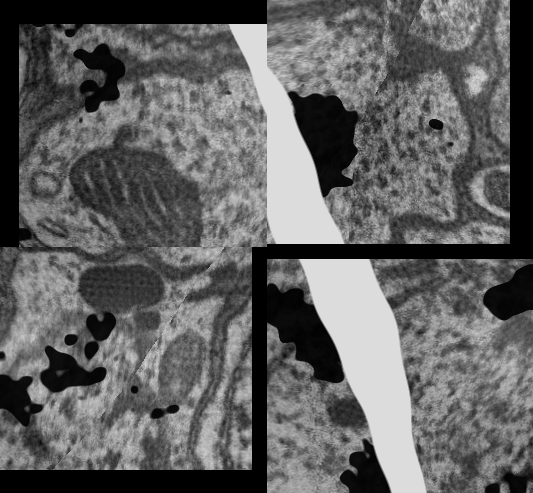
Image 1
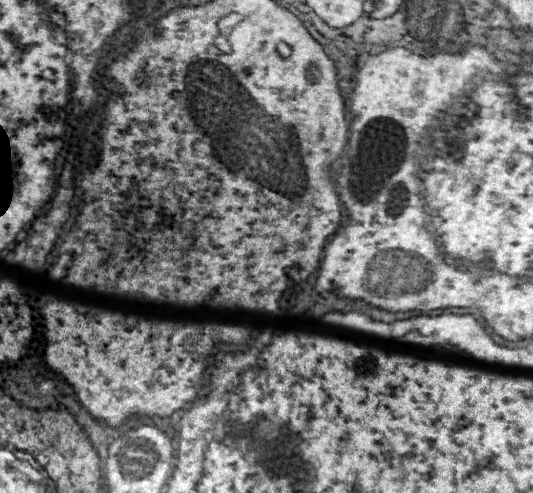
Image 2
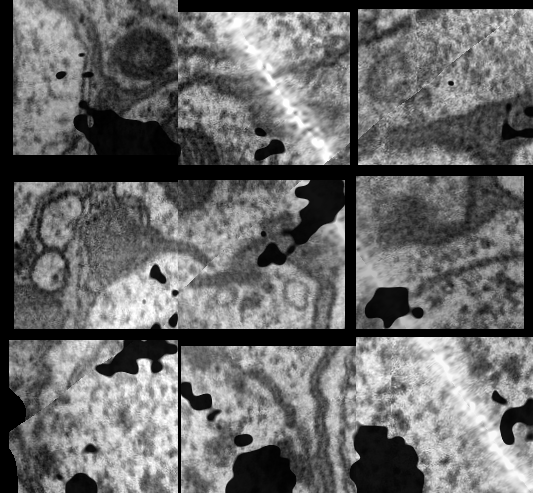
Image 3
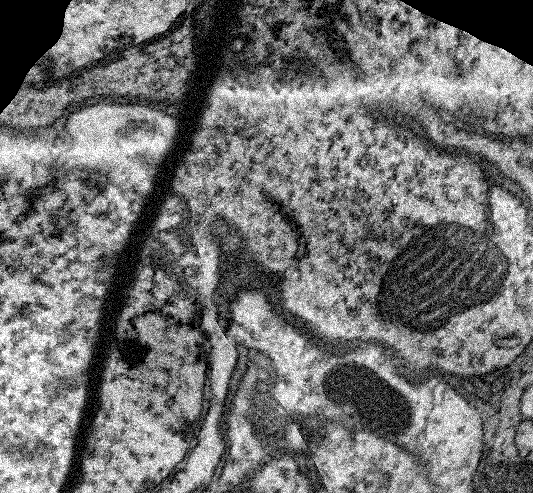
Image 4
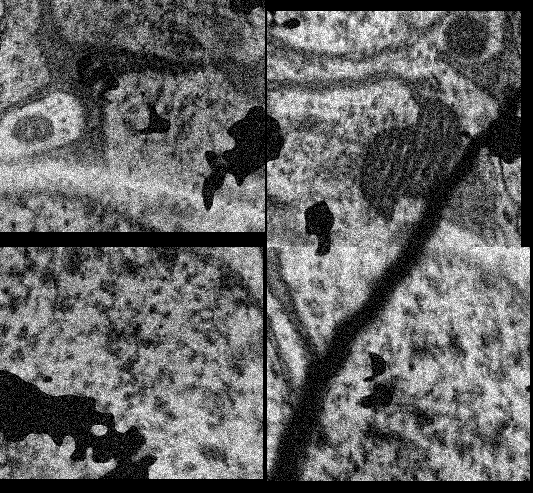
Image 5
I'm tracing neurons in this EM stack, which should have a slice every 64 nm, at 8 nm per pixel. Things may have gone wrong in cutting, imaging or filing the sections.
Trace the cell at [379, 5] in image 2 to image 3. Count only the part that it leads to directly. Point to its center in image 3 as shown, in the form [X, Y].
[50, 273]

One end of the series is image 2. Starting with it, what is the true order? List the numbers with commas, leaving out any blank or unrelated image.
2, 1, 4, 5, 3

